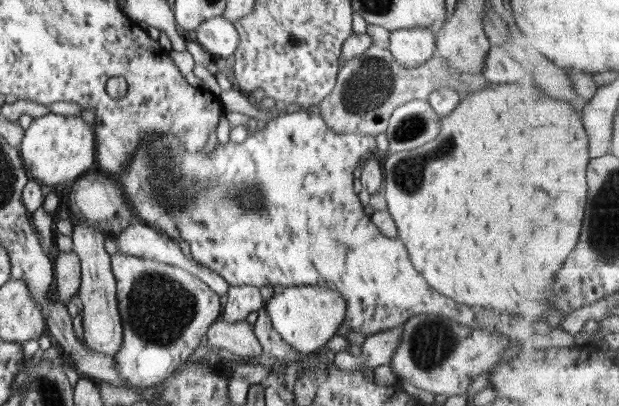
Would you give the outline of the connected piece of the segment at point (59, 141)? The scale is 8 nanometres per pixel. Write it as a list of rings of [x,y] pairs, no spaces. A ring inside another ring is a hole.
[[[49,113],[33,119],[30,126],[24,130],[22,143],[18,148],[29,180],[34,180],[42,186],[53,187],[56,184],[74,182],[97,166],[96,134],[93,126],[84,122],[81,116]]]

